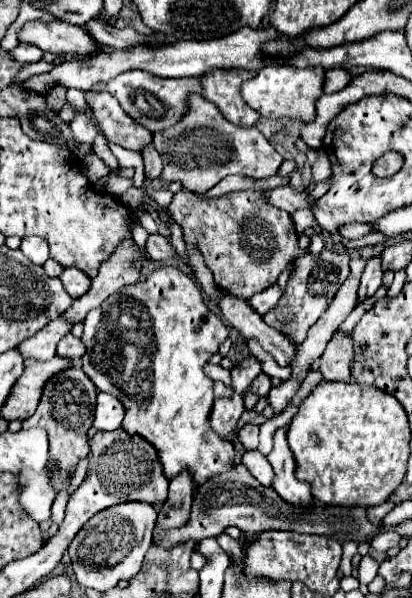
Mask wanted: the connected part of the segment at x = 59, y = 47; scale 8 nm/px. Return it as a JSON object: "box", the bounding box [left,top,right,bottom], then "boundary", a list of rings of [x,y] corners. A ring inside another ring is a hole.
{"box":[20,21,102,57],"boundary":[[[28,21],[20,29],[20,41],[38,45],[44,53],[62,53],[62,55],[78,55],[92,57],[102,47],[92,43],[92,37],[84,27],[72,27],[64,21]]]}

